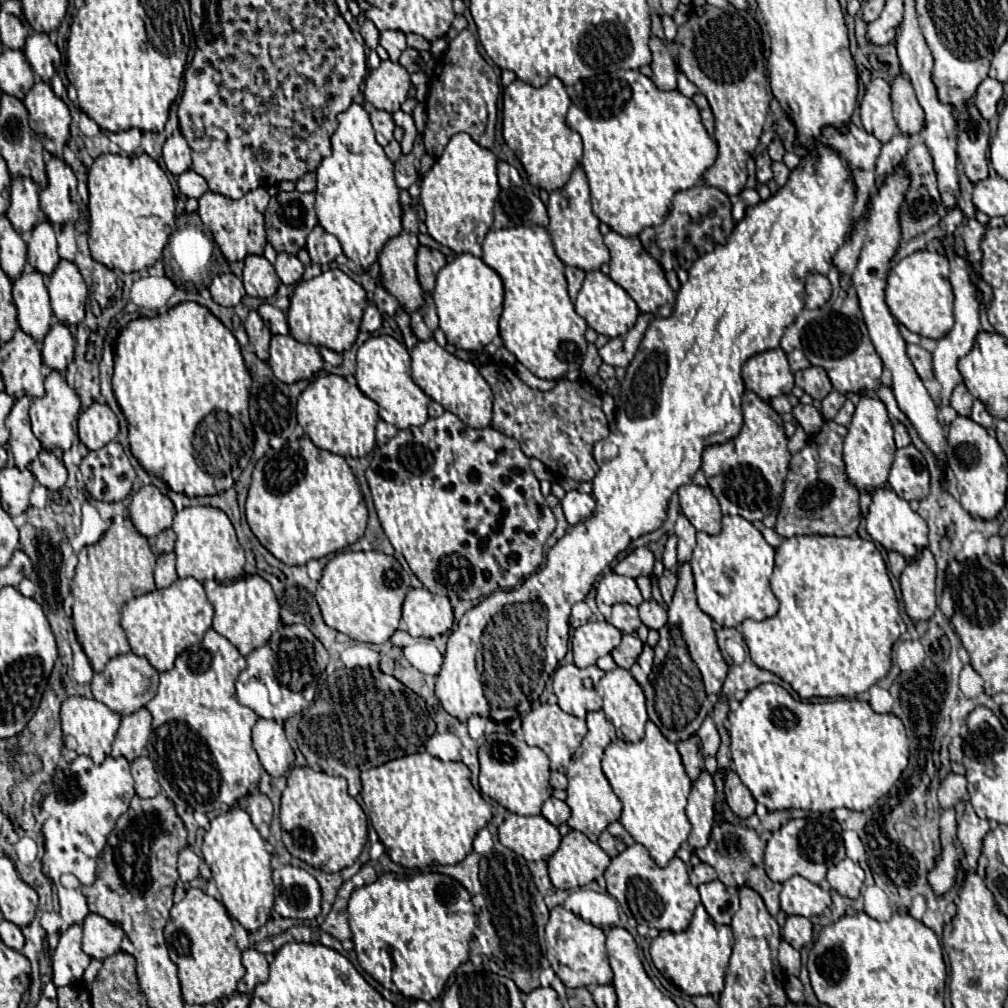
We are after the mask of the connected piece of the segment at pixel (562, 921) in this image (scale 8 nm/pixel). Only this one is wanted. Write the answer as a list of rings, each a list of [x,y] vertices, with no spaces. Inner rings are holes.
[[[563,906],[551,908],[551,916],[545,926],[545,946],[547,946],[547,960],[551,968],[567,988],[611,982],[613,972],[605,952],[605,932],[599,926],[583,922],[579,916],[565,910]]]

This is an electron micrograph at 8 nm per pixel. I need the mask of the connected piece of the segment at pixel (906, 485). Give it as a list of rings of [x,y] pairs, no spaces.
[[[913,444],[895,452],[887,482],[903,500],[923,500],[929,494],[927,462]]]

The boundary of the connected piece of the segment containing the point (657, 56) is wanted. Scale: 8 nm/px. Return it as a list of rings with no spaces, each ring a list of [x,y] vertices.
[[[651,36],[649,48],[651,48],[651,54],[653,54],[653,62],[651,62],[653,82],[661,90],[675,90],[677,88],[677,72],[675,72],[673,58],[669,56],[669,52],[665,48],[665,42],[659,40],[657,36]]]

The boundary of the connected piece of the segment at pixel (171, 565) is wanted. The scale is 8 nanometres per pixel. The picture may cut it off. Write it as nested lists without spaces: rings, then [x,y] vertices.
[[[175,552],[159,554],[157,556],[157,568],[155,568],[155,584],[157,584],[157,588],[167,588],[175,580],[177,580]]]

